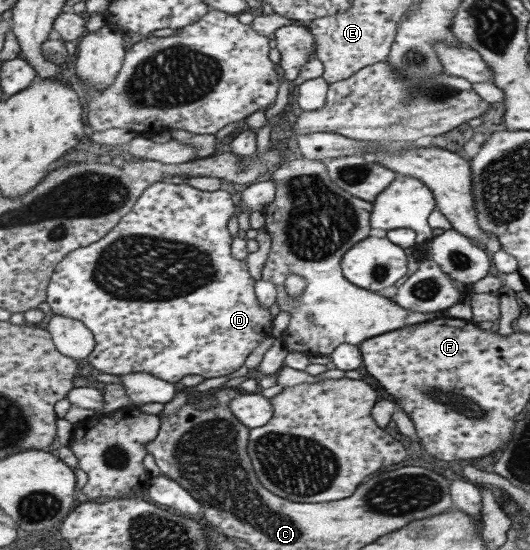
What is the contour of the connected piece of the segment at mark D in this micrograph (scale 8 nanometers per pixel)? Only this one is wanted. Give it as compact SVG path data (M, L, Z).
M160 181L149 186L140 195L131 213L125 215L120 224L106 237L88 247L73 251L59 263L49 283L47 303L55 315L83 321L92 330L96 338L96 347L89 355L88 361L100 377L116 379L122 375L130 375L130 373L150 373L170 383L181 382L187 375L202 375L206 379L224 377L224 375L238 371L242 365L245 365L252 351L258 349L268 337L272 337L274 315L268 306L264 306L259 300L259 295L255 290L257 281L250 275L248 261L236 259L236 256L232 255L233 237L230 235L228 223L235 214L236 203L232 203L232 195L228 189L201 191L186 184L186 181L181 184Z

